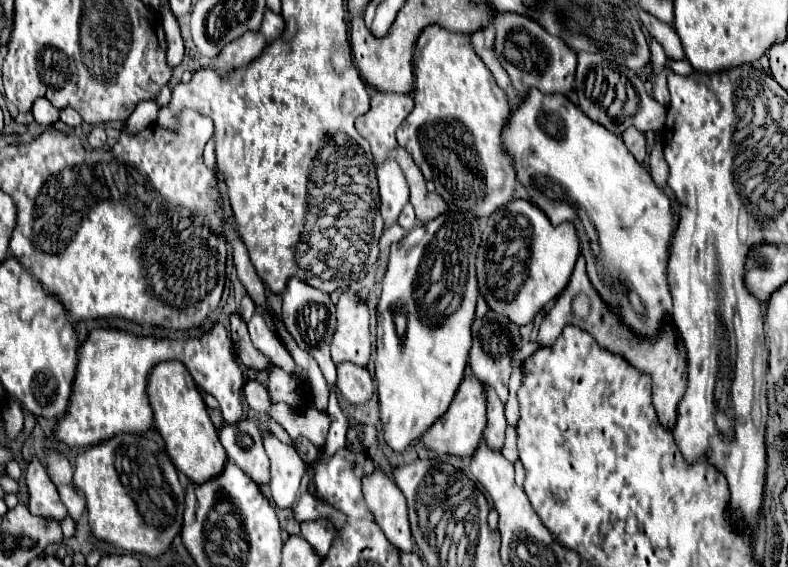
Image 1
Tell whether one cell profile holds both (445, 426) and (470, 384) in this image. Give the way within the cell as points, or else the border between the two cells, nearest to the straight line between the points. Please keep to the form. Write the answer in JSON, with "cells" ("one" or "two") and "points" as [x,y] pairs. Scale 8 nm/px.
{"cells":"one","points":[[467,405]]}

